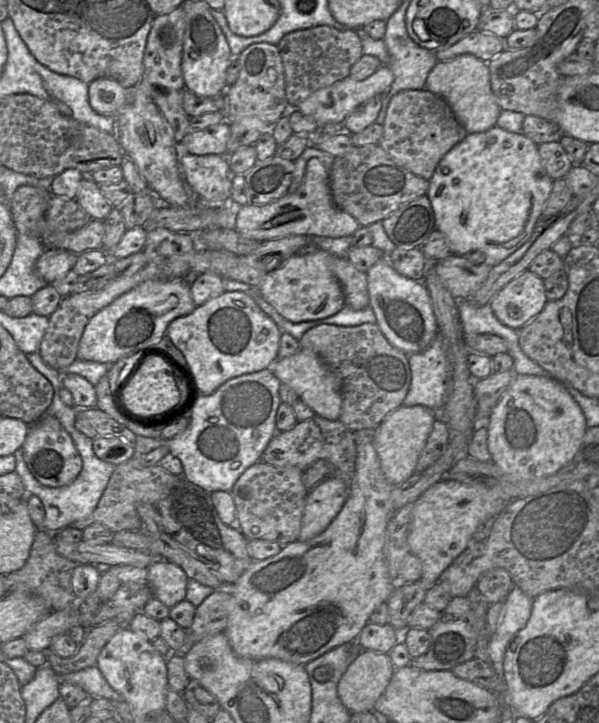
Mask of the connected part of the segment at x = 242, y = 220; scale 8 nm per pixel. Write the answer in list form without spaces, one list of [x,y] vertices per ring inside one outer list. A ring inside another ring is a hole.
[[[311,158],[305,170],[300,186],[293,193],[286,193],[281,198],[266,205],[246,204],[236,209],[235,230],[247,239],[265,241],[285,236],[307,235],[339,238],[353,236],[360,227],[358,221],[341,210],[334,202],[330,189],[330,176],[318,158]]]

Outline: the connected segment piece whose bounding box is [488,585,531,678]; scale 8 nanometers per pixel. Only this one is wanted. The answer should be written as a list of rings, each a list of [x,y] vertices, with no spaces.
[[[513,585],[504,601],[501,620],[488,643],[491,665],[500,678],[504,678],[503,663],[507,645],[526,626],[531,615],[530,603],[531,599],[516,585]]]

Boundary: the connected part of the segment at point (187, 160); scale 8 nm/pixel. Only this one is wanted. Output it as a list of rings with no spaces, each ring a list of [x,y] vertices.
[[[176,143],[182,175],[189,188],[206,204],[230,202],[233,173],[227,155],[193,155]]]

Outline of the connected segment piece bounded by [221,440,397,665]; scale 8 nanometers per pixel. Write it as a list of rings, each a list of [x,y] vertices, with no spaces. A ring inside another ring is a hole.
[[[363,440],[356,444],[356,461],[355,472],[349,482],[348,497],[337,516],[330,523],[328,528],[308,541],[295,541],[283,546],[280,553],[275,556],[266,558],[261,561],[254,561],[239,577],[233,585],[223,585],[221,588],[229,591],[233,595],[233,608],[231,609],[227,626],[225,628],[225,635],[228,638],[231,648],[240,657],[260,660],[265,658],[276,658],[295,664],[305,665],[308,662],[318,658],[329,650],[340,645],[357,641],[363,627],[369,622],[369,617],[376,607],[385,603],[396,585],[390,578],[387,562],[384,555],[384,546],[386,541],[386,528],[395,512],[393,512],[391,504],[392,486],[385,478],[381,469],[380,459],[374,449],[372,442]]]

